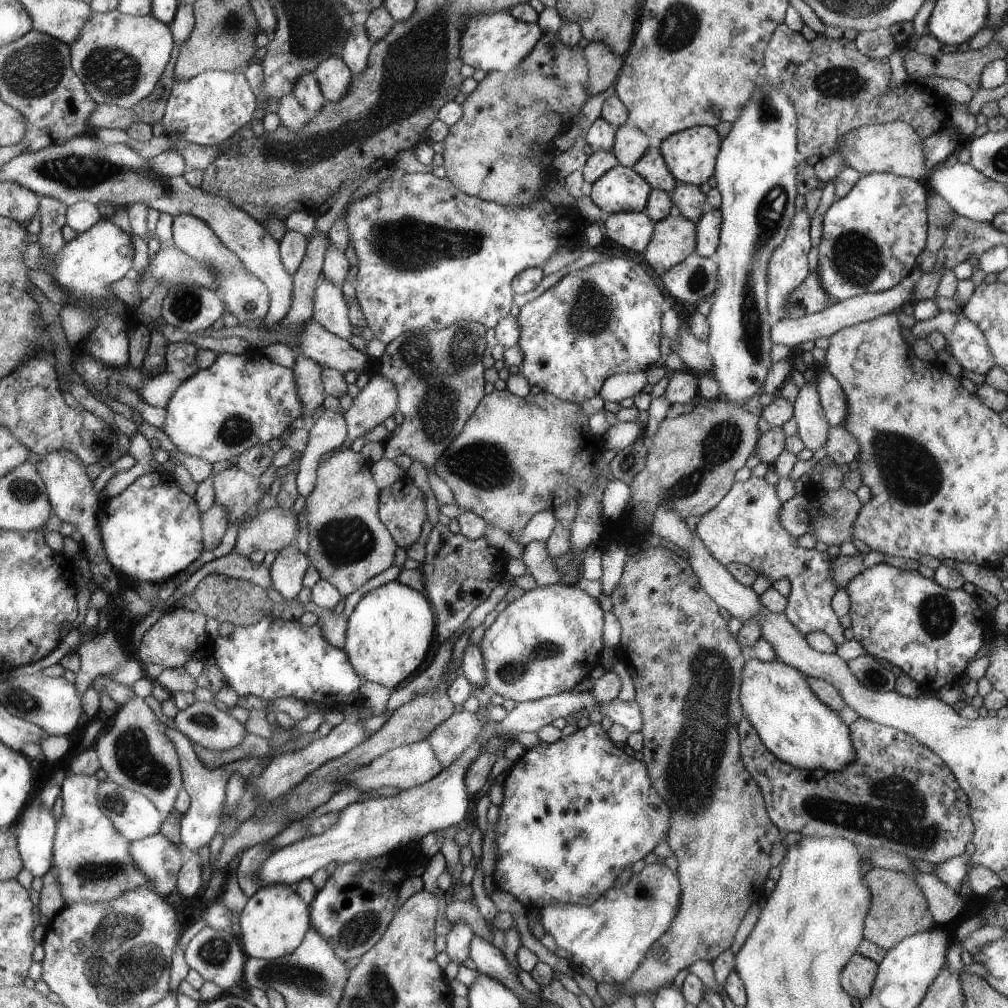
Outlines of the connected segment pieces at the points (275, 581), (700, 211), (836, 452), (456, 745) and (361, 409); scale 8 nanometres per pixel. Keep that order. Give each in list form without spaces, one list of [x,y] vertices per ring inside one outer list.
[[[296,544],[280,550],[270,570],[272,587],[286,600],[296,599],[302,589],[302,579],[308,569],[308,556]]]
[[[678,183],[670,195],[684,218],[694,222],[712,208],[707,202],[707,195],[700,190],[700,186],[694,184]]]
[[[844,425],[829,428],[825,445],[827,456],[830,456],[836,464],[847,464],[850,467],[860,454],[858,441],[844,428]]]
[[[466,710],[455,712],[438,728],[434,728],[426,741],[432,744],[440,766],[448,768],[478,740],[482,728],[484,722],[475,713]]]
[[[384,374],[370,378],[343,414],[347,424],[347,445],[394,416],[397,406],[398,390],[394,382]]]

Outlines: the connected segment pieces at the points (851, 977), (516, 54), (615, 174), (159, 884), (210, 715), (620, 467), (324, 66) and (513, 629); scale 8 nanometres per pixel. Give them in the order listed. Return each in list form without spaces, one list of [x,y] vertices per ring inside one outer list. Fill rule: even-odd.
[[[859,952],[848,962],[842,972],[842,985],[852,998],[862,1002],[870,996],[872,984],[878,976],[878,963]]]
[[[508,10],[472,16],[466,20],[466,30],[460,40],[460,58],[464,59],[464,64],[488,74],[508,73],[532,52],[542,40],[543,34],[538,24],[516,20]]]
[[[620,164],[591,185],[590,198],[606,214],[642,212],[652,192],[651,183],[633,168]]]
[[[156,833],[142,840],[131,842],[132,860],[144,872],[159,895],[174,898],[178,872],[186,859],[187,851]]]
[[[213,699],[196,701],[190,708],[179,710],[174,718],[177,729],[193,744],[207,750],[230,750],[246,738],[246,725],[241,724]]]
[[[640,438],[622,450],[619,450],[610,464],[610,477],[626,484],[632,484],[636,474],[640,474],[647,465],[648,445]]]
[[[341,56],[321,60],[313,73],[326,101],[338,104],[348,94],[353,74]]]
[[[576,584],[537,587],[510,603],[485,630],[480,648],[486,686],[514,703],[540,700],[574,688],[594,666],[600,666],[604,612]]]

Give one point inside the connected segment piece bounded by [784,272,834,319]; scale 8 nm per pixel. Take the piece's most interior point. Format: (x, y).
(810, 297)

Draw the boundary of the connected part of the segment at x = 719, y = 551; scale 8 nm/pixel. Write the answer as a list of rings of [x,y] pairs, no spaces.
[[[752,475],[745,482],[736,481],[727,496],[712,510],[700,516],[696,524],[696,534],[710,550],[710,554],[724,565],[746,565],[758,576],[765,576],[773,583],[788,579],[791,584],[787,598],[785,617],[800,634],[806,636],[812,632],[824,632],[834,640],[837,647],[847,640],[844,628],[830,602],[838,590],[836,580],[832,578],[832,560],[827,551],[816,548],[800,548],[798,538],[784,530],[780,522],[780,510],[783,500],[779,498],[776,486],[766,482],[764,477]]]

